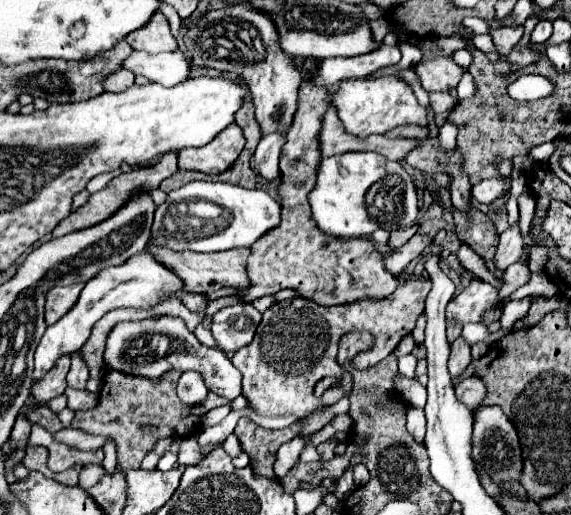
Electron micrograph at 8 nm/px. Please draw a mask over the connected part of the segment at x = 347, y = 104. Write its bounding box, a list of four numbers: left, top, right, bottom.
[331,76,427,138]

